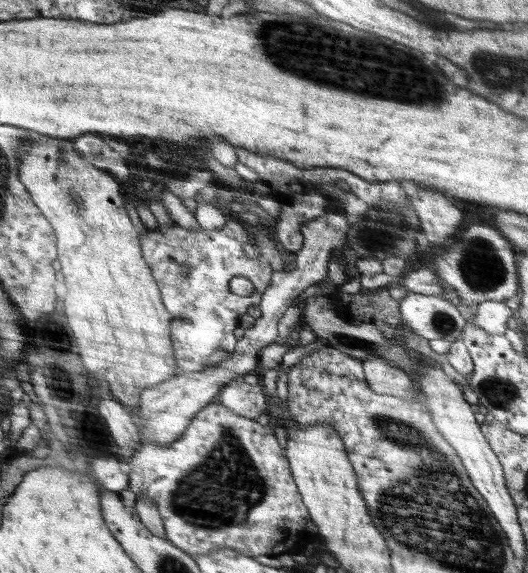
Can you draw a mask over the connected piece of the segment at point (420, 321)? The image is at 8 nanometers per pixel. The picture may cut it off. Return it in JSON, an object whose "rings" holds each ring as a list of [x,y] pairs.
{"rings":[[[407,293],[399,303],[402,320],[415,334],[427,340],[444,339],[453,330],[461,330],[466,326],[467,321],[457,307],[444,297]]]}

